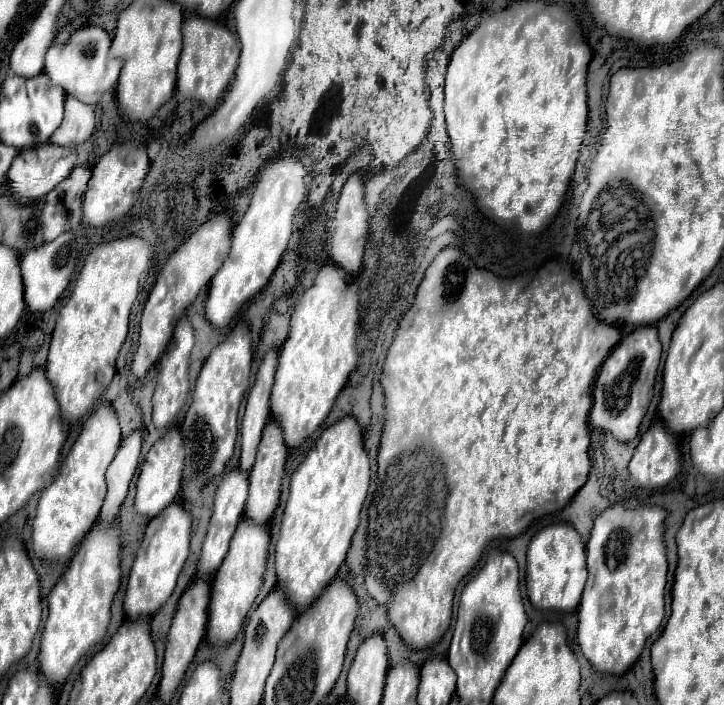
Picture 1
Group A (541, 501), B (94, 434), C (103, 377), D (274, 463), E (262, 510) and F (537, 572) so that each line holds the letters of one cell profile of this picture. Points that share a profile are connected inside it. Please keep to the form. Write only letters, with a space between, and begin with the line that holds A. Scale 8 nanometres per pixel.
A
B
C
D E
F

